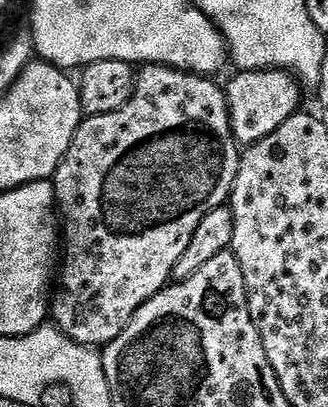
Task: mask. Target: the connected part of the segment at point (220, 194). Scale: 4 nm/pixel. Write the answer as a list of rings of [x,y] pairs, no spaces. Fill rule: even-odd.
[[[144,65],[135,75],[135,90],[130,100],[121,109],[101,116],[84,117],[73,136],[73,144],[69,144],[69,152],[65,152],[61,164],[55,169],[53,179],[57,218],[61,223],[61,277],[51,299],[51,317],[64,337],[71,338],[79,346],[105,348],[114,338],[123,334],[125,324],[129,324],[137,308],[141,308],[141,304],[148,302],[155,294],[160,294],[163,287],[172,281],[177,260],[181,260],[181,252],[189,248],[189,240],[193,240],[197,224],[201,224],[201,220],[205,220],[213,208],[228,205],[231,190],[235,187],[240,157],[240,147],[231,135],[231,118],[227,112],[224,87],[208,77],[186,70],[174,70],[171,66]]]

